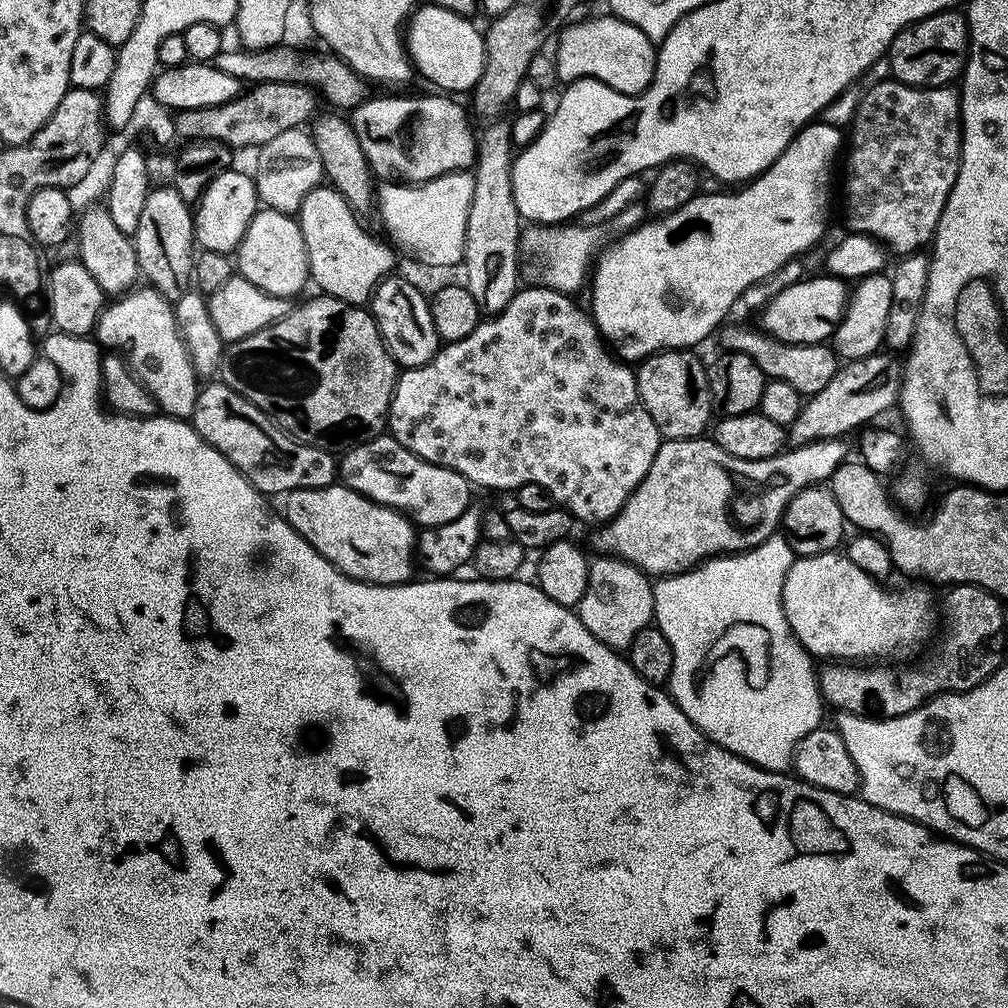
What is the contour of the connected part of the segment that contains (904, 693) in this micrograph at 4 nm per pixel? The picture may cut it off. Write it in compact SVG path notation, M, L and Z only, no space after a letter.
M958 584L947 589L942 600L942 624L948 627L948 637L936 648L940 660L924 660L917 668L888 669L884 662L861 666L856 662L828 662L818 672L820 695L825 705L869 718L894 718L920 707L925 700L949 689L969 692L983 682L985 673L968 668L968 656L980 656L996 636L1004 632L1004 608L1000 597L976 584Z

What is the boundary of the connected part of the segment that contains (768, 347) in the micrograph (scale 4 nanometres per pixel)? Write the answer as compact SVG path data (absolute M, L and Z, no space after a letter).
M728 322L719 329L720 348L726 352L741 352L750 354L754 362L758 362L758 370L768 380L786 382L798 390L801 397L807 398L818 394L818 390L823 390L830 383L830 378L841 366L835 347L823 344L787 344L778 338L769 336L767 332L759 327L747 328L744 324L732 324Z

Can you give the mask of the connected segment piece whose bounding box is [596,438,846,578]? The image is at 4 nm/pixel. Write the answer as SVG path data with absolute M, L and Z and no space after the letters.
M715 439L664 440L642 482L630 494L619 514L599 529L596 544L601 553L616 556L648 573L652 578L676 576L697 564L725 554L749 552L777 535L784 511L794 494L811 484L823 485L839 464L844 463L843 439L819 440L813 444L789 447L774 458L747 460L734 458L717 446Z

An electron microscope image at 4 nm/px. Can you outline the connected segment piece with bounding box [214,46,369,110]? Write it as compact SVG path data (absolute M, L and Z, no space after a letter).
M284 47L239 50L240 52L225 50L217 54L214 63L218 70L222 70L222 74L230 74L241 82L249 82L255 85L273 84L274 82L307 84L309 88L316 89L317 93L320 93L327 103L329 100L336 107L333 109L336 110L344 110L340 108L351 110L364 103L369 95L369 85L363 76L356 73L339 56L323 54L324 56L308 56L304 60L303 54L298 49Z

